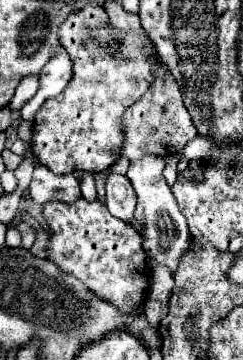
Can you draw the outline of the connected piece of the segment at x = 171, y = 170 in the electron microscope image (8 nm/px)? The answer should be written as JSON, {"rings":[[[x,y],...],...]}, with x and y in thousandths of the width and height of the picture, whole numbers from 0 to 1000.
{"rings":[[[687,433],[679,439],[679,478],[671,478],[671,489],[679,489],[679,500],[687,500],[695,517],[720,511],[720,500],[737,489],[737,478],[728,478],[728,439],[720,433],[704,433],[704,439]]]}

